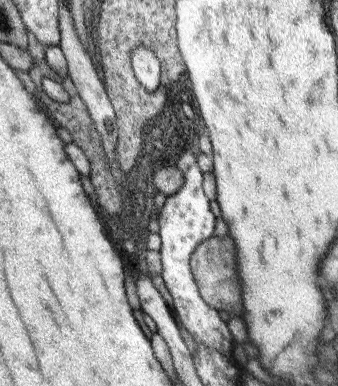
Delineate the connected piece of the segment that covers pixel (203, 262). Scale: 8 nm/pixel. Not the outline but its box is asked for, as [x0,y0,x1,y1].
[190,236,243,316]

